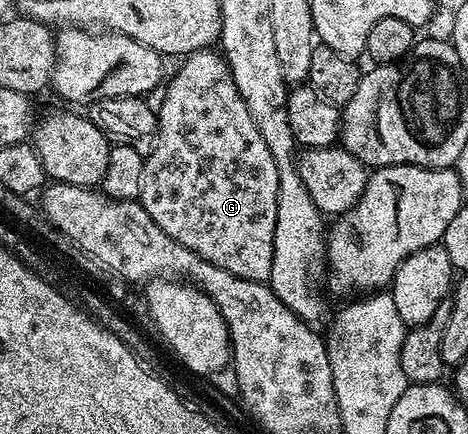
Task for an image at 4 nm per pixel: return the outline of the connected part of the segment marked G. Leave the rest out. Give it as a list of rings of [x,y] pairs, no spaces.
[[[214,48],[198,49],[196,53],[188,53],[182,58],[179,70],[170,74],[165,88],[162,90],[163,102],[157,105],[157,116],[159,118],[159,130],[155,136],[155,146],[151,153],[143,159],[143,170],[141,171],[141,191],[138,202],[144,211],[169,235],[169,239],[177,239],[189,251],[201,255],[209,263],[221,267],[241,279],[250,281],[261,281],[264,283],[271,280],[271,268],[273,267],[273,231],[277,227],[277,163],[273,163],[273,155],[269,155],[269,147],[265,147],[265,139],[261,139],[261,131],[257,131],[257,123],[253,123],[253,115],[249,115],[249,107],[245,107],[245,99],[237,91],[237,83],[233,83],[233,75],[229,71],[227,61],[222,52]]]

